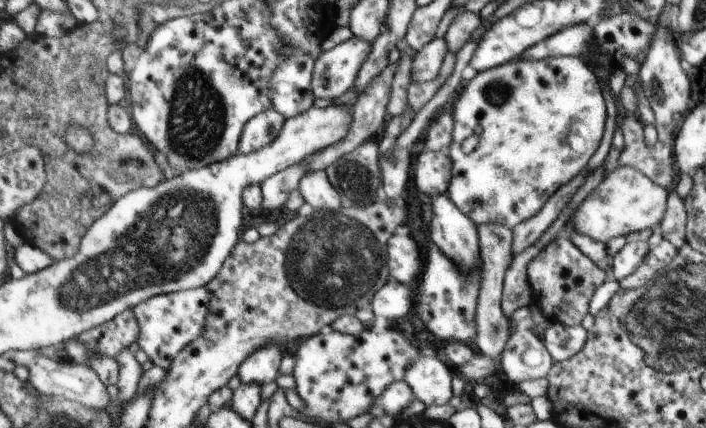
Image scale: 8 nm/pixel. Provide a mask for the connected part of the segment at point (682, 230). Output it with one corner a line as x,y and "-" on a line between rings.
674,187
670,191
669,208
662,224
657,228
664,239
670,241
677,249
687,243
686,238
687,212
684,199
678,194

